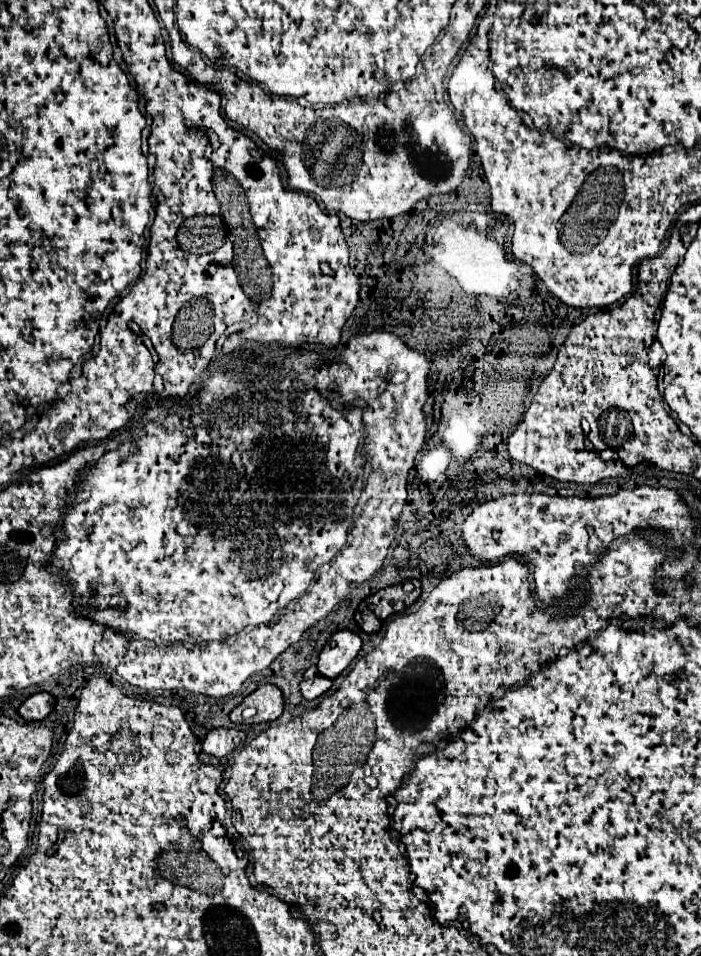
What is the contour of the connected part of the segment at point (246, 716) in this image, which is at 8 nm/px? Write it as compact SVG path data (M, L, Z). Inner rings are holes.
M264 684L258 686L250 696L244 698L242 704L238 704L230 712L230 720L234 724L258 724L258 722L270 722L276 720L284 710L282 692L272 686Z

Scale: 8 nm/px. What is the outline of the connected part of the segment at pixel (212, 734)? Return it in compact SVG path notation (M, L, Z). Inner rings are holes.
M214 728L206 734L204 740L204 752L216 758L222 758L226 754L230 754L234 748L238 748L240 744L244 744L246 734L238 728Z

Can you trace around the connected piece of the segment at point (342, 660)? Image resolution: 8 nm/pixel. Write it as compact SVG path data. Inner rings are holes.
M336 630L330 642L322 648L316 666L326 678L336 678L340 672L348 668L348 664L356 658L360 648L362 640L358 634L350 630Z

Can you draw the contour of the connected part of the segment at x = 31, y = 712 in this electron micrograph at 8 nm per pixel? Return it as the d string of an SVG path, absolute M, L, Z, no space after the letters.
M40 692L40 694L34 694L34 696L26 698L20 704L18 712L26 720L42 720L42 718L46 718L50 714L52 706L54 706L54 696L46 694L46 692Z

